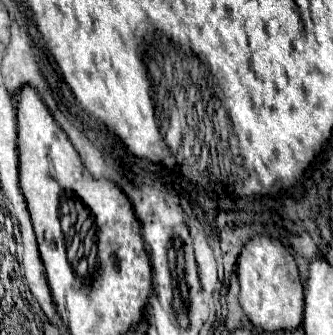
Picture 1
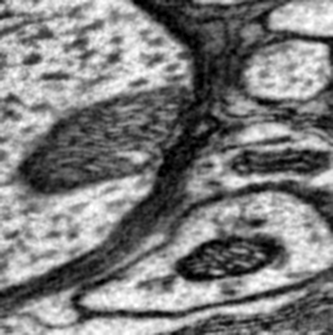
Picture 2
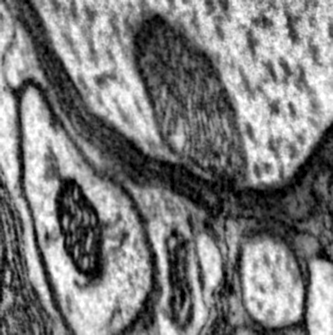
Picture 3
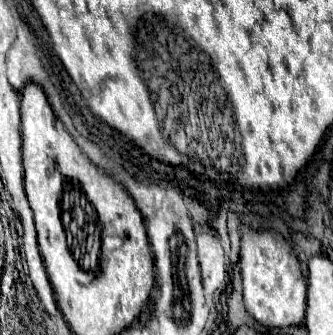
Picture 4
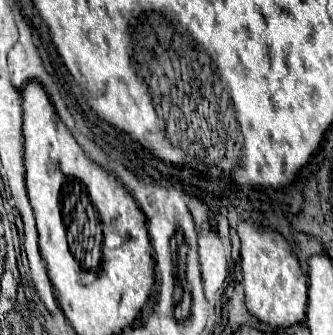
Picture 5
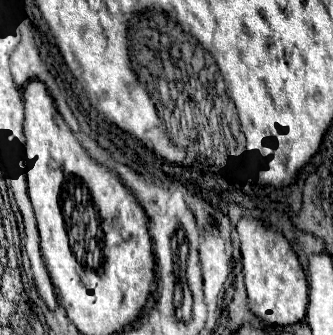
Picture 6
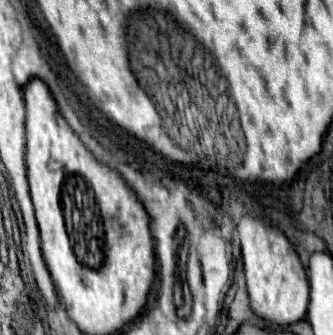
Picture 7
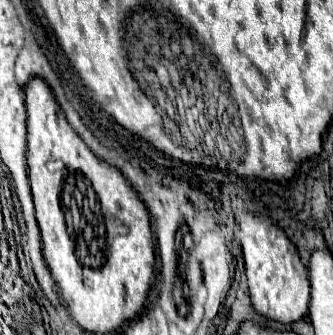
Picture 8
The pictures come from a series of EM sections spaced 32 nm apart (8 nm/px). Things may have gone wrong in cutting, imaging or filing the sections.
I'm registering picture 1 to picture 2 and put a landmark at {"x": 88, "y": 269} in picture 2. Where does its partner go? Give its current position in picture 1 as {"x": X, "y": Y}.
{"x": 61, "y": 95}

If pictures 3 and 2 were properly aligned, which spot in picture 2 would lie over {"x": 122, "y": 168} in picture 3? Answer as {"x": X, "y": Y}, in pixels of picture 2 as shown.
{"x": 165, "y": 212}

